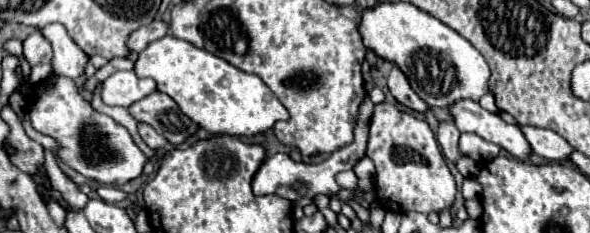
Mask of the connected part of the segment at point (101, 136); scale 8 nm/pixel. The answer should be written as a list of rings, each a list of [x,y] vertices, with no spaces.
[[[57,75],[57,81],[55,81],[55,87],[51,91],[45,91],[43,95],[31,99],[31,103],[27,105],[27,113],[31,117],[31,123],[37,131],[45,133],[45,135],[51,135],[57,139],[59,143],[59,151],[57,155],[75,171],[79,171],[81,175],[89,177],[89,179],[95,179],[103,185],[125,185],[127,181],[139,177],[143,173],[143,165],[147,163],[147,157],[145,153],[133,143],[129,131],[115,123],[109,115],[103,115],[103,113],[97,113],[79,93],[79,89],[75,87],[75,83],[67,77],[61,77]]]

